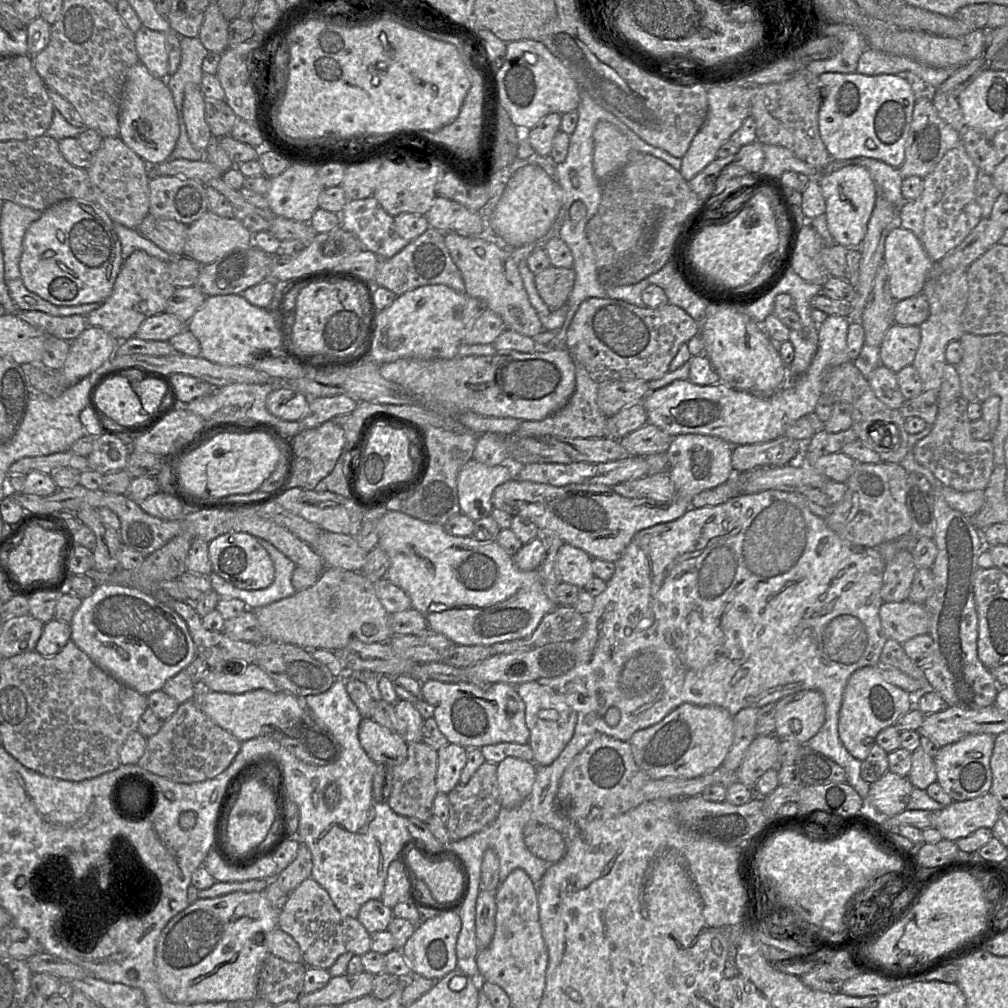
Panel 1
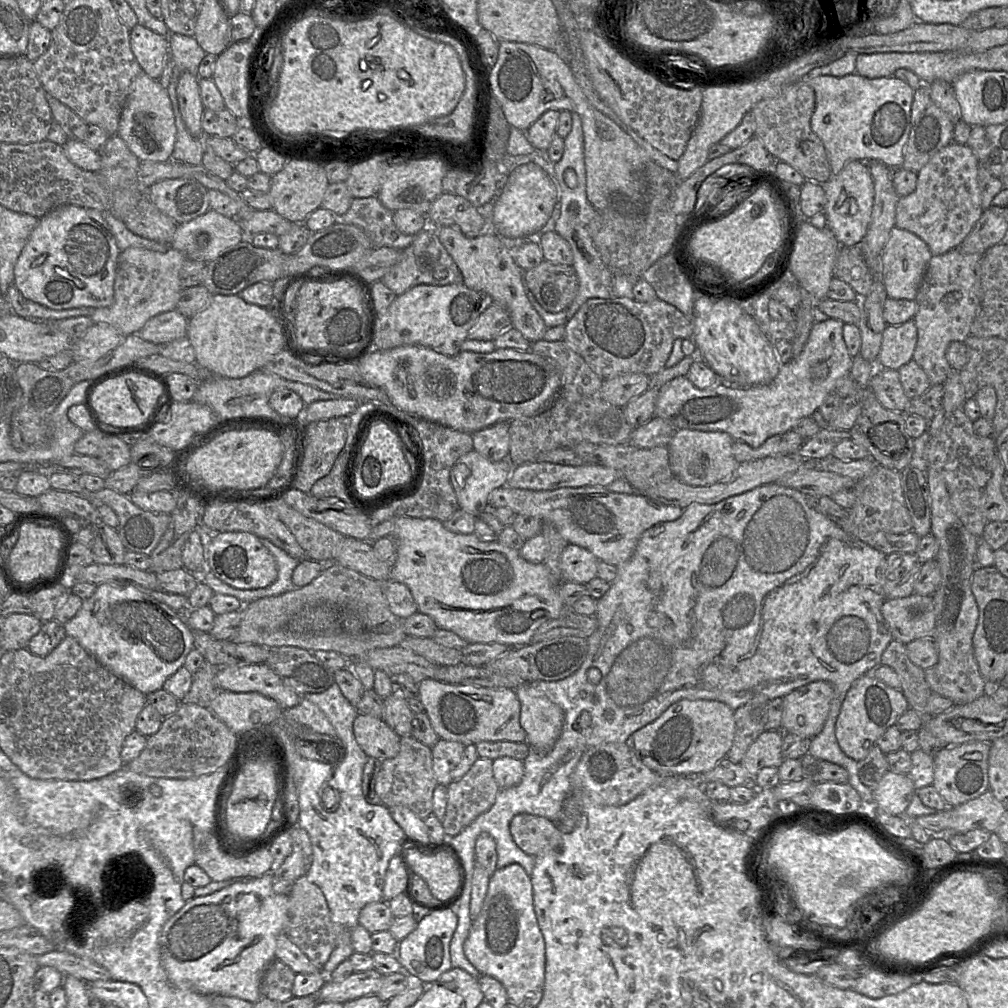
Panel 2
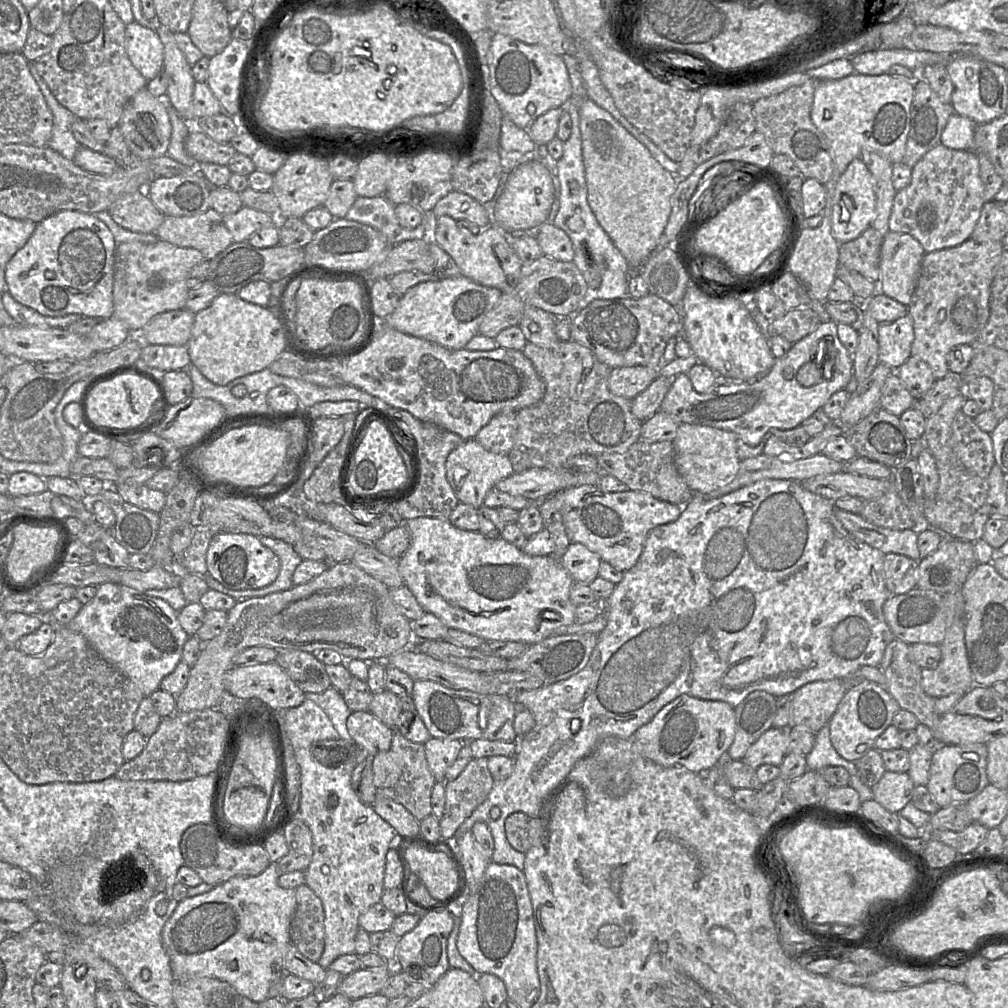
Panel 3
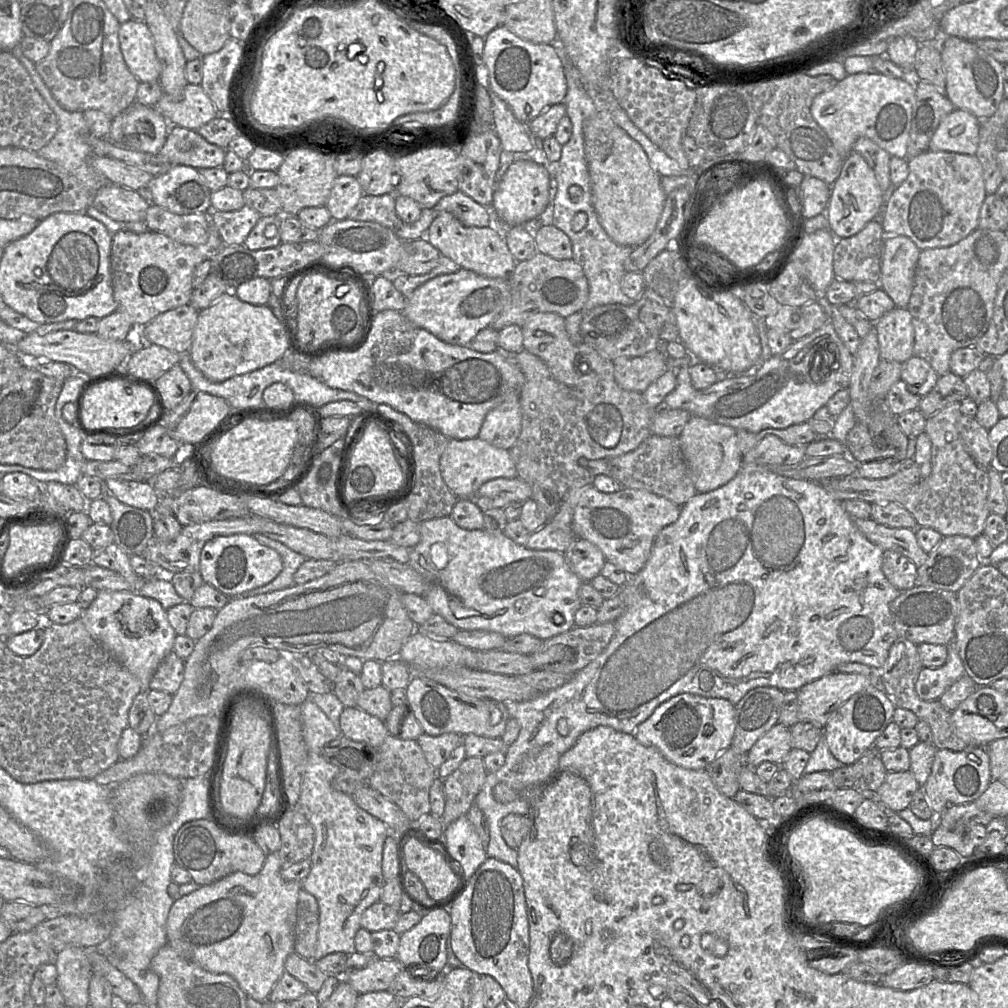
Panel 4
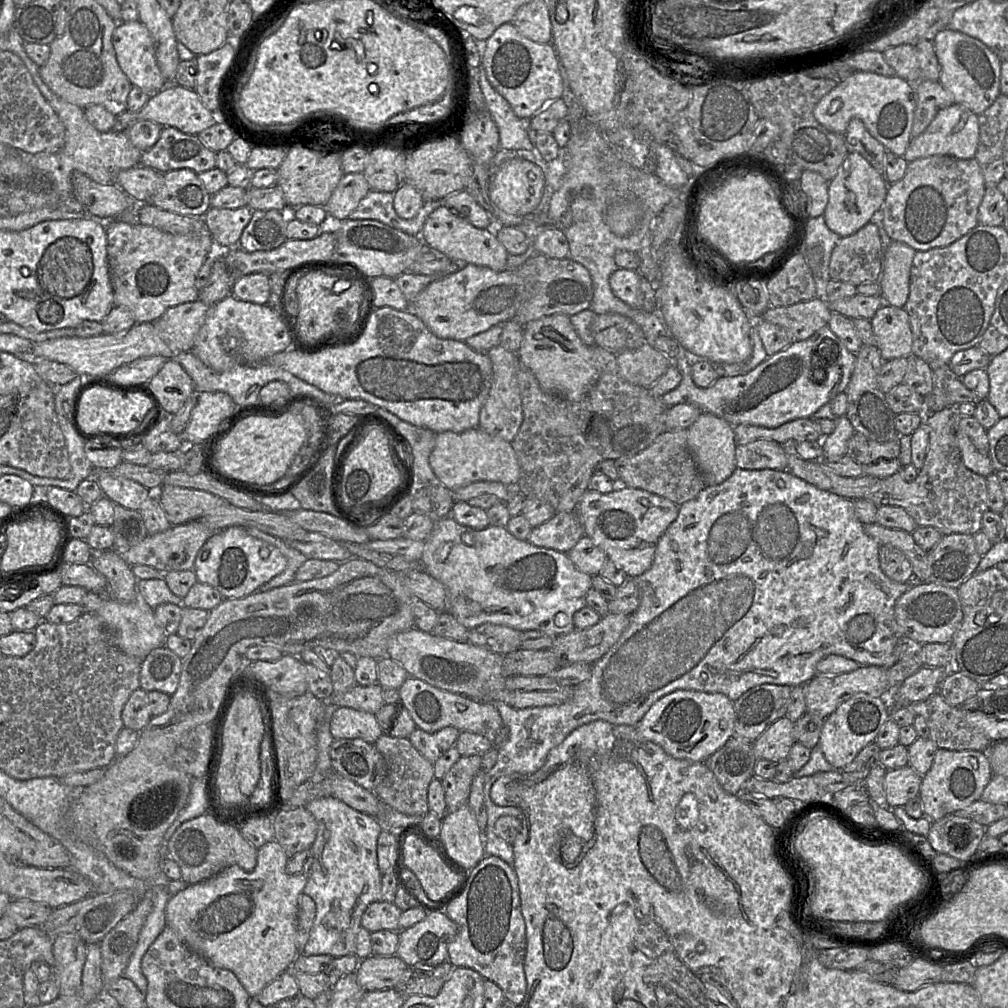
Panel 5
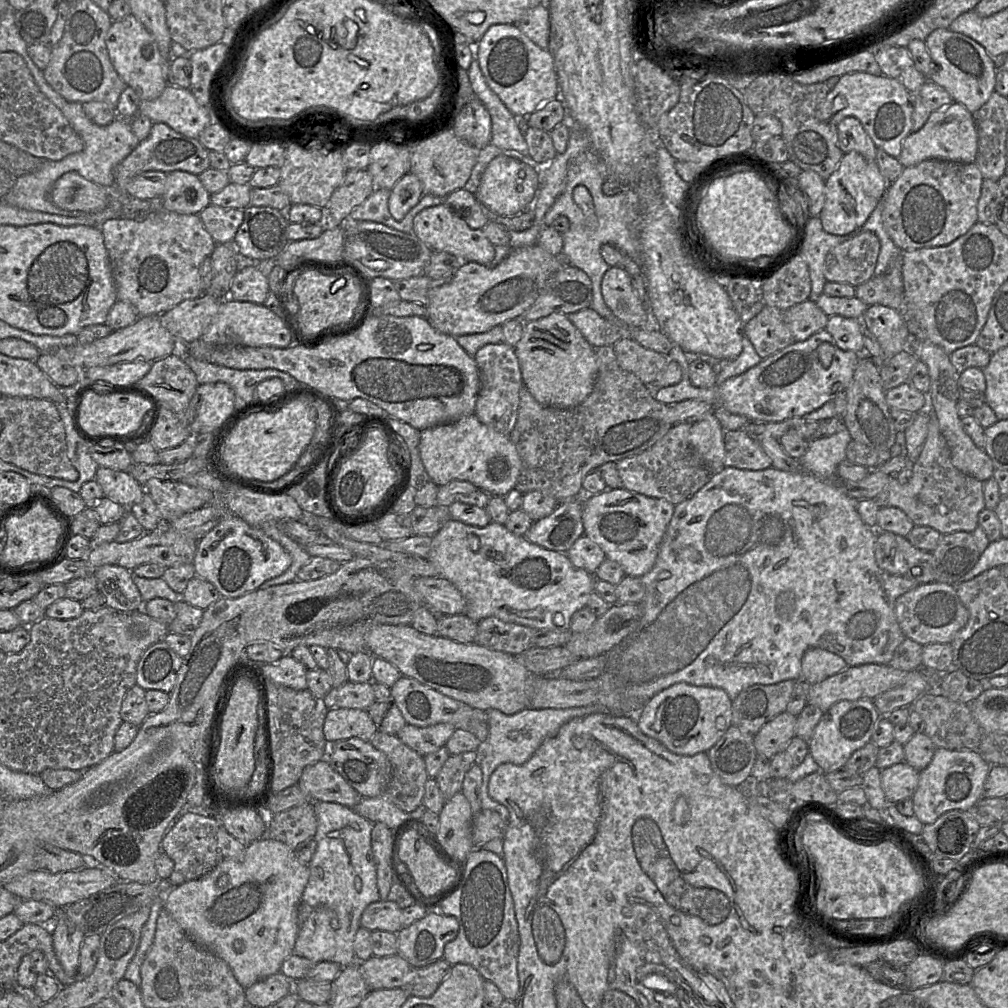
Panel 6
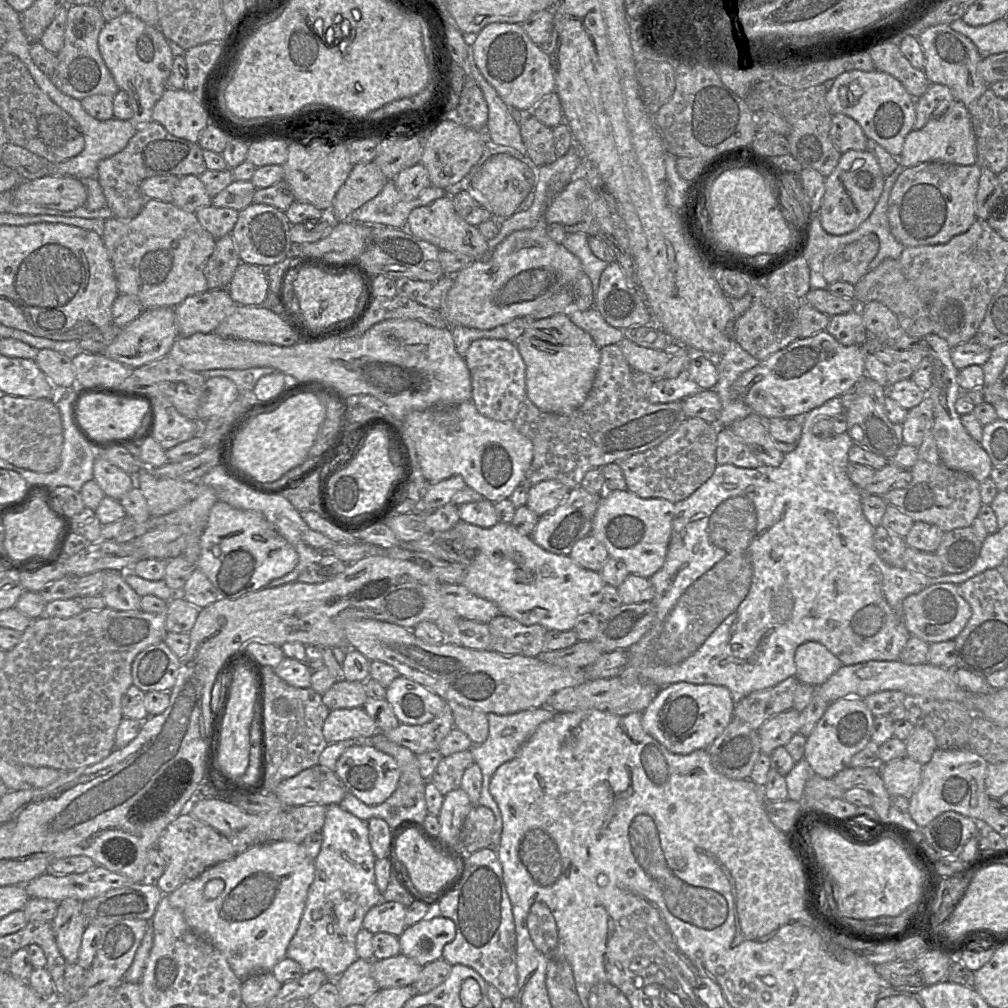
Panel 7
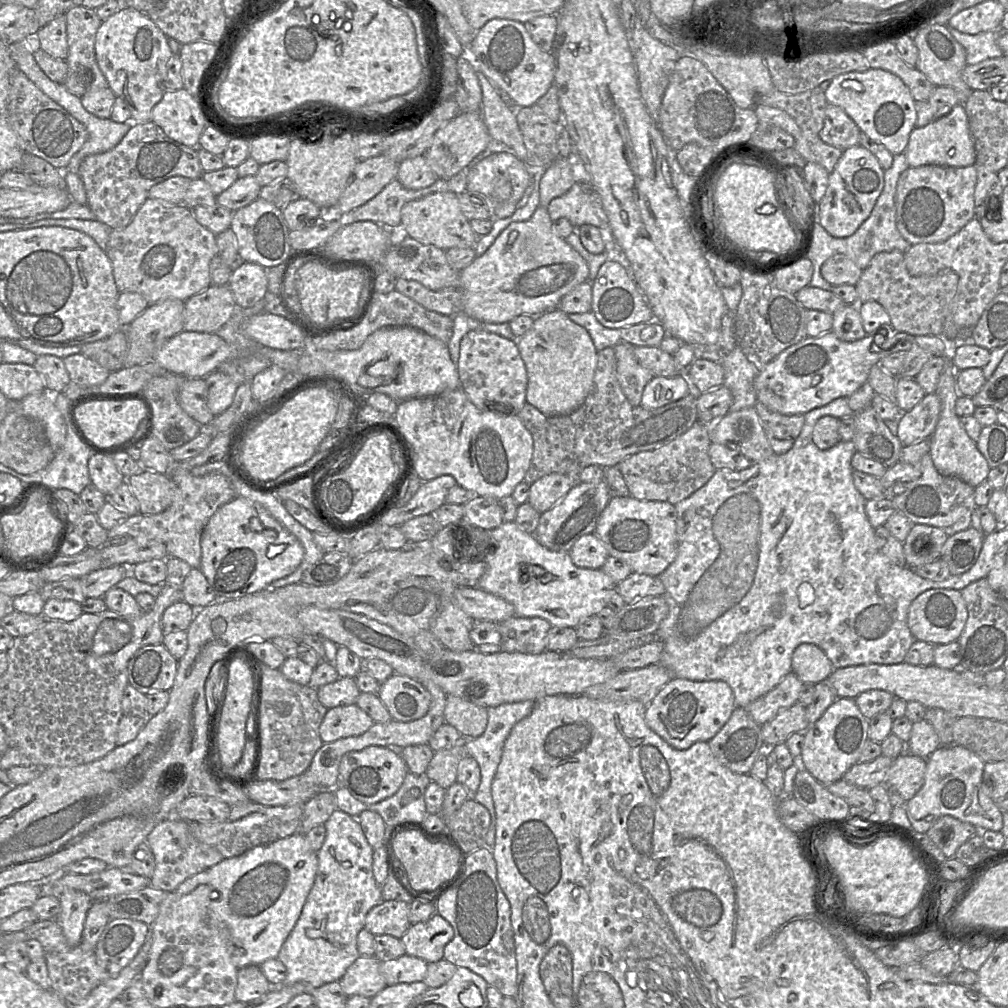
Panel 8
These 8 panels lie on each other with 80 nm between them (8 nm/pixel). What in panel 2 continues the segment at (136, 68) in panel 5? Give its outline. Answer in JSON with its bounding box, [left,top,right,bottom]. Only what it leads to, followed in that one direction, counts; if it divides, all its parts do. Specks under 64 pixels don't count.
[130,24,168,80]

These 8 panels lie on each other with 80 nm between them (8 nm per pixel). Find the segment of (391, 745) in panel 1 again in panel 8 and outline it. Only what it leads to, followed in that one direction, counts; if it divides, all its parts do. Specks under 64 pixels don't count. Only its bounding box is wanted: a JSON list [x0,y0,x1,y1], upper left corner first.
[319,703,374,744]

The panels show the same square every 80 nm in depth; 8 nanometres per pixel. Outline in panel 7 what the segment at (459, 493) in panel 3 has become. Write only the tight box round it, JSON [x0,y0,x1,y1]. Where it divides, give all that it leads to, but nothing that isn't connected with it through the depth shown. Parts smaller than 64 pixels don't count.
[399,401,533,503]

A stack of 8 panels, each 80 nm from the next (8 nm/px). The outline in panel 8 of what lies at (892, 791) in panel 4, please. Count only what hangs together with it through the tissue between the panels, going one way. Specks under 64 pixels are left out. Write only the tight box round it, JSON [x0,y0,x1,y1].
[884,751,927,801]

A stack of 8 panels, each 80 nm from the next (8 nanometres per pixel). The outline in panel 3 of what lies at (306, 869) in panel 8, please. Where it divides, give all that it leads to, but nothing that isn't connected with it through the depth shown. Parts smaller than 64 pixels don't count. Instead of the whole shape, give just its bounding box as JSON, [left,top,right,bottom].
[162,863,296,1003]

